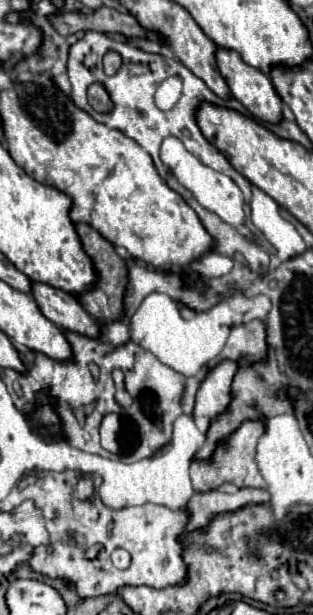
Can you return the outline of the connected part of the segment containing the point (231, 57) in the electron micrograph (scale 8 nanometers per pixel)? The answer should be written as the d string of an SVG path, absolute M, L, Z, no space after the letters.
M216 49L216 63L226 79L232 97L236 97L254 117L278 123L282 119L282 99L278 97L268 75L242 61L236 51Z

